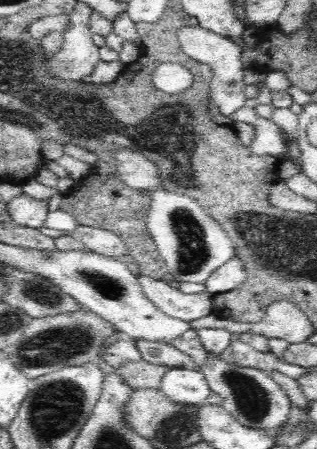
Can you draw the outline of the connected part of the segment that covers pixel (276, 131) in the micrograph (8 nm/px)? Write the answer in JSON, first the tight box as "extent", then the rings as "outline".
{"extent":[233,106,290,161],"outline":[[[243,106],[233,113],[233,119],[248,123],[255,128],[255,139],[249,147],[254,154],[279,157],[283,161],[290,159],[285,136],[271,118],[263,118],[255,112],[254,108]]]}

